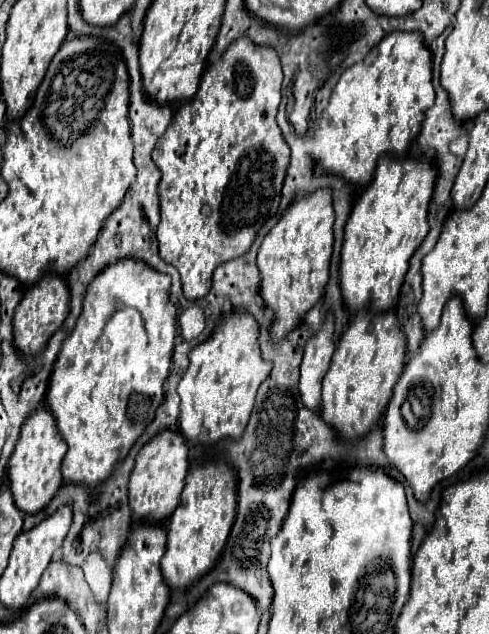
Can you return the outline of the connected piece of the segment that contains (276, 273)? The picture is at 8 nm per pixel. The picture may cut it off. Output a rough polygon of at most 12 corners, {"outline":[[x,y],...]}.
{"outline":[[332,190],[294,200],[258,250],[284,338],[324,294]]}

